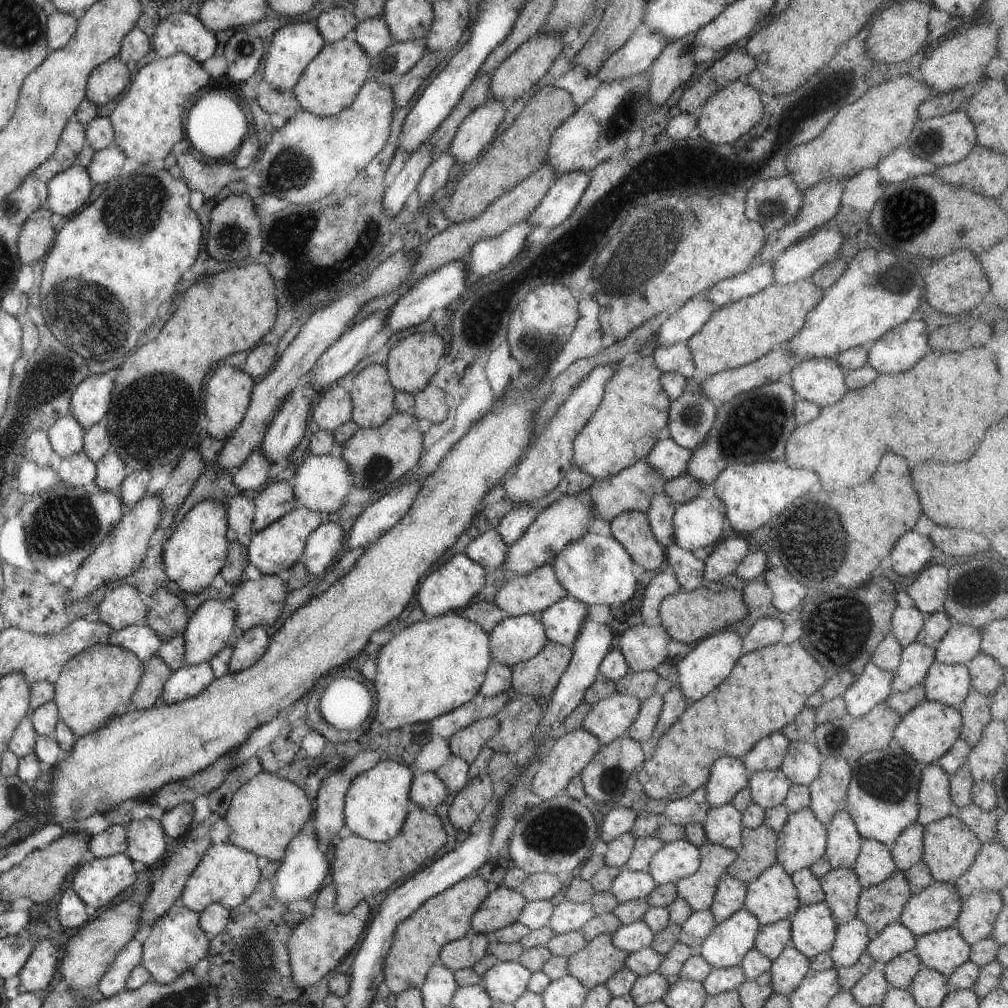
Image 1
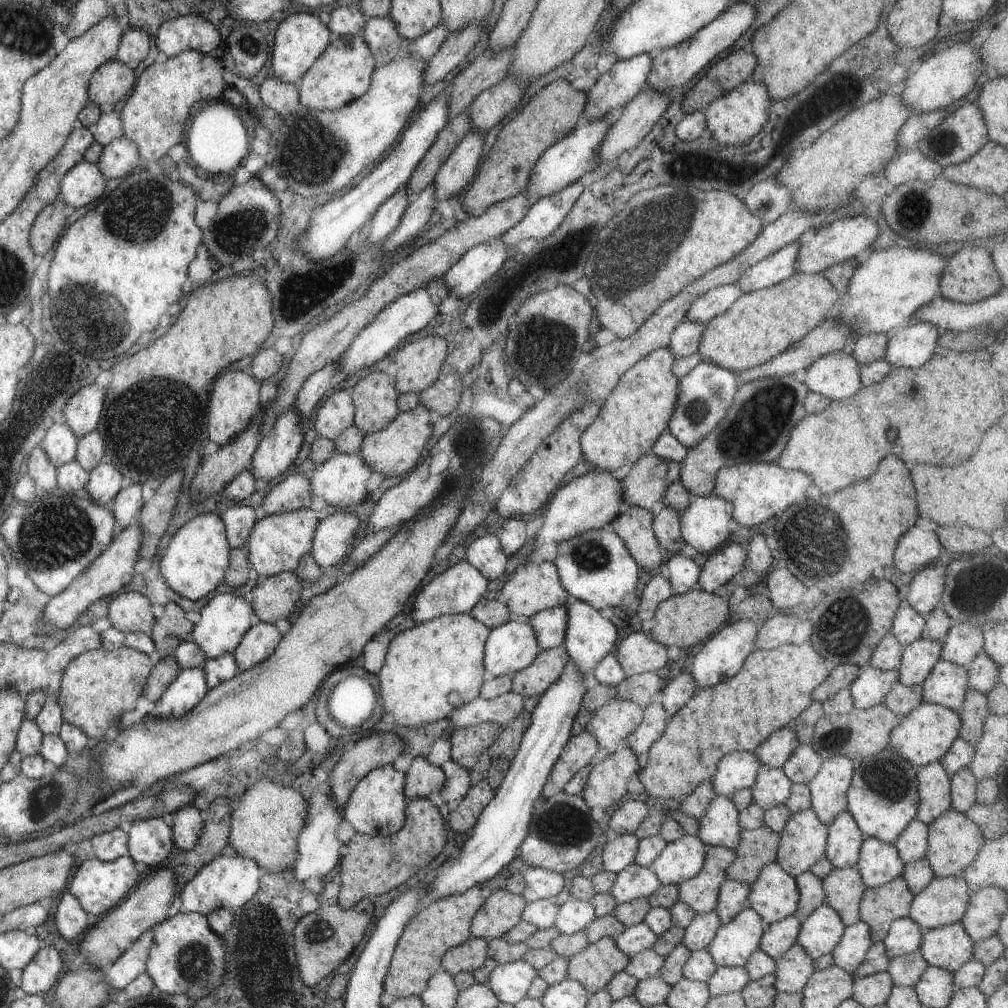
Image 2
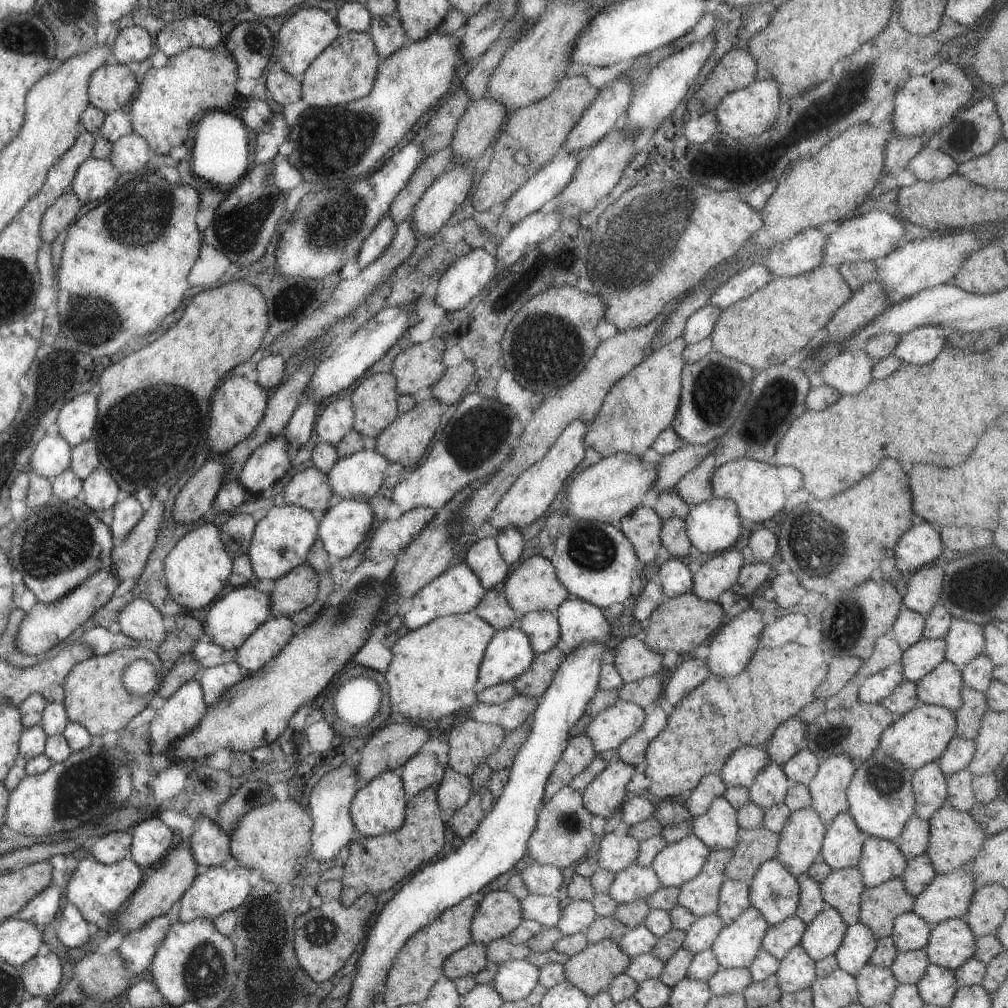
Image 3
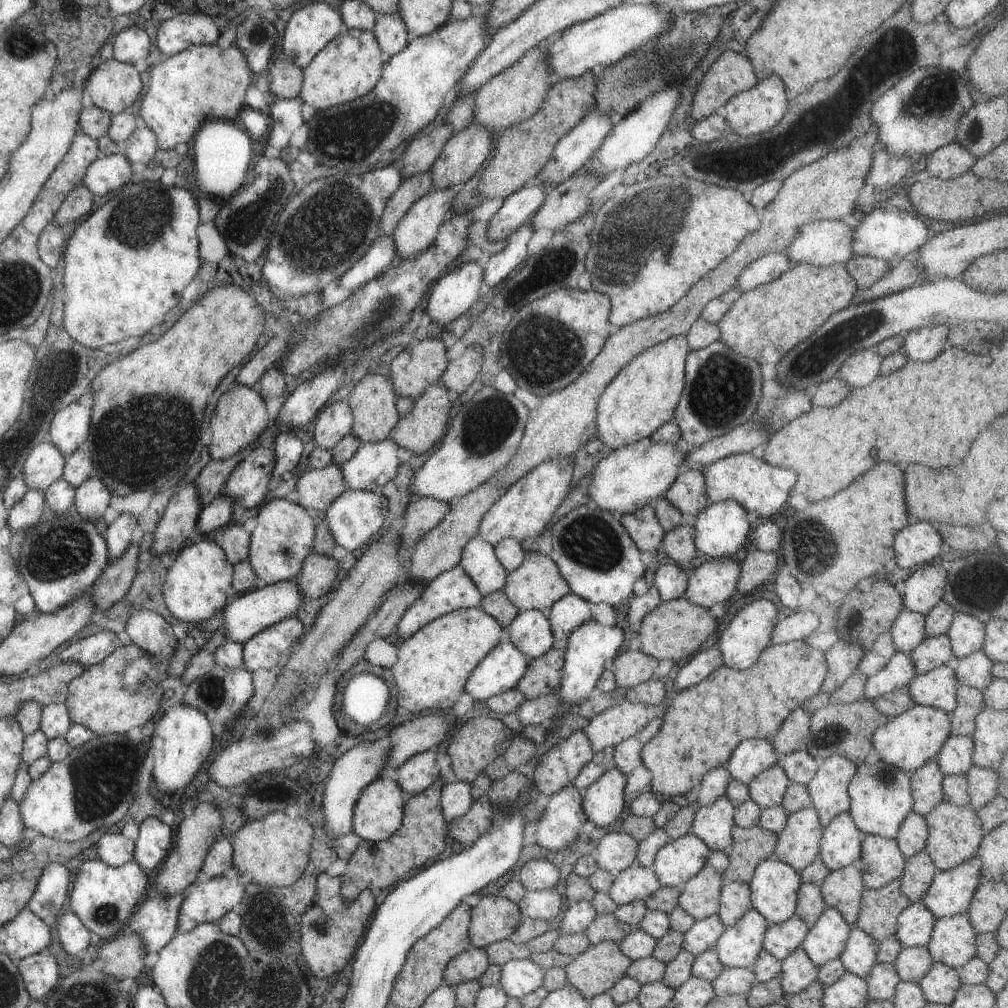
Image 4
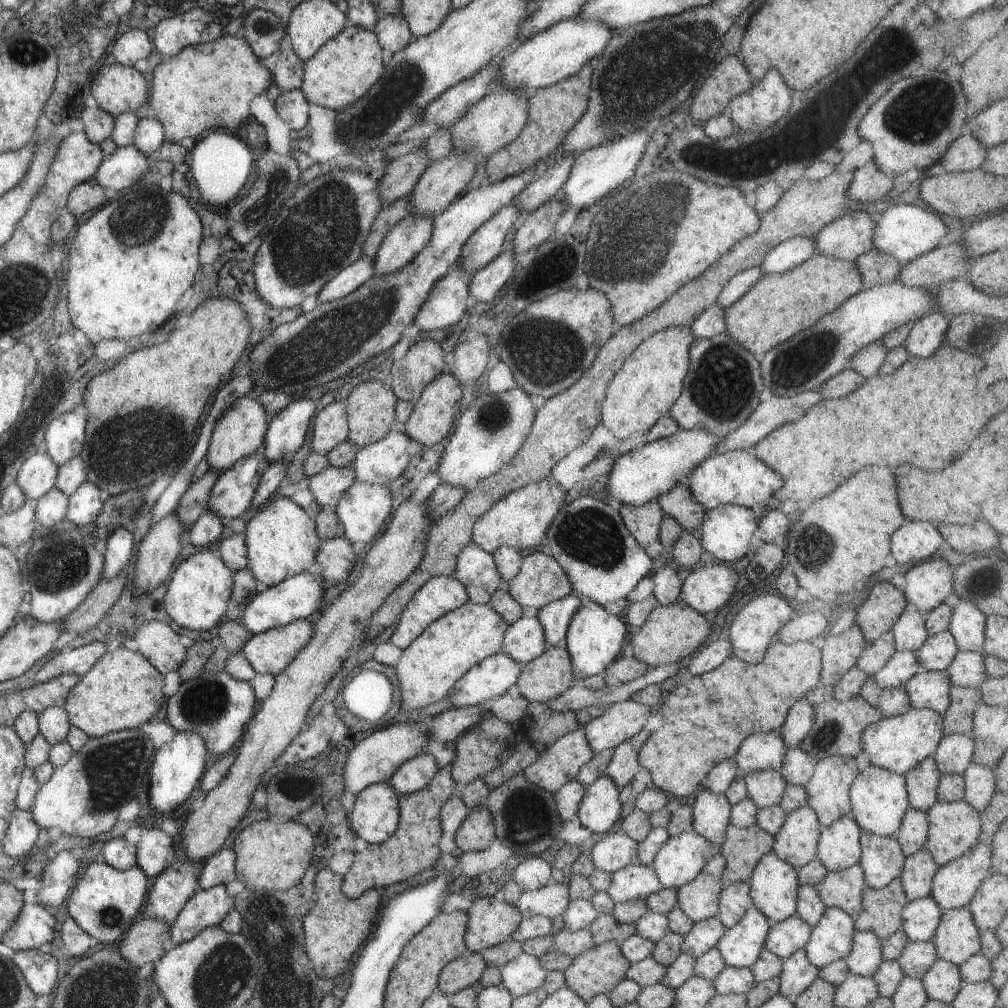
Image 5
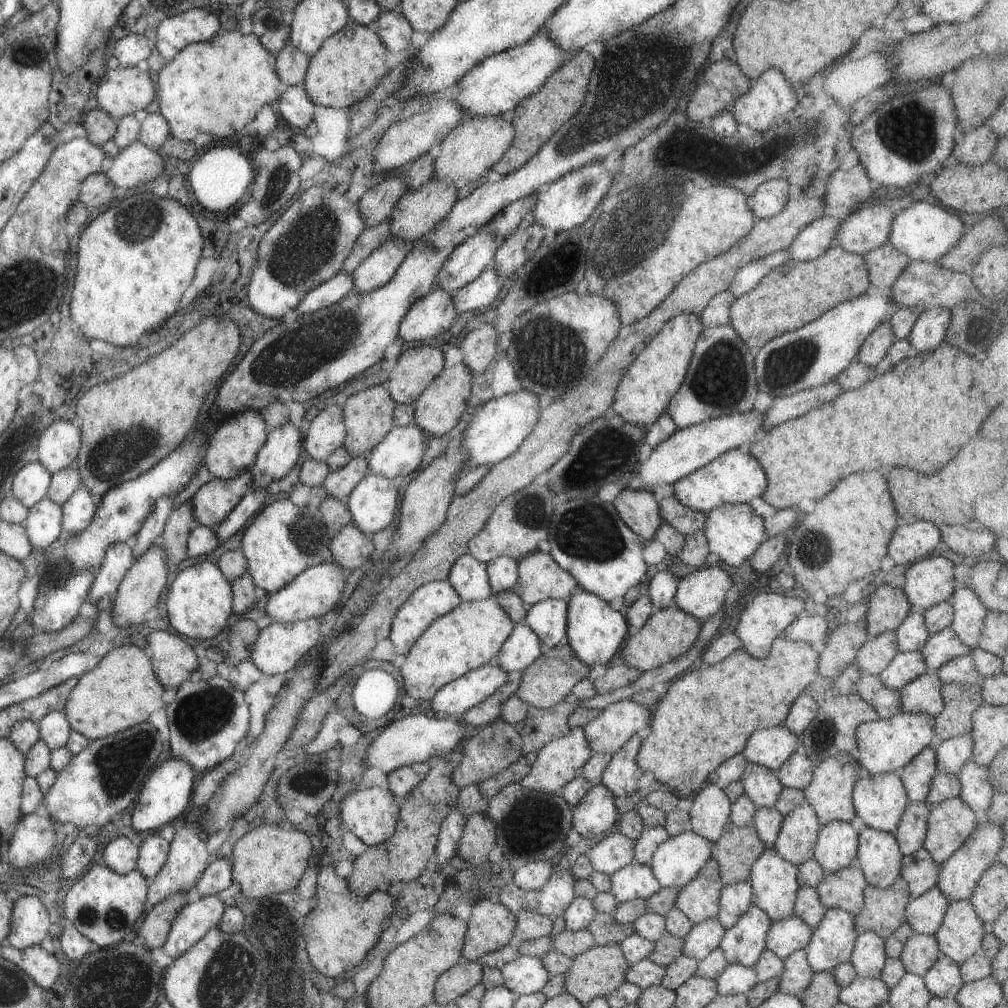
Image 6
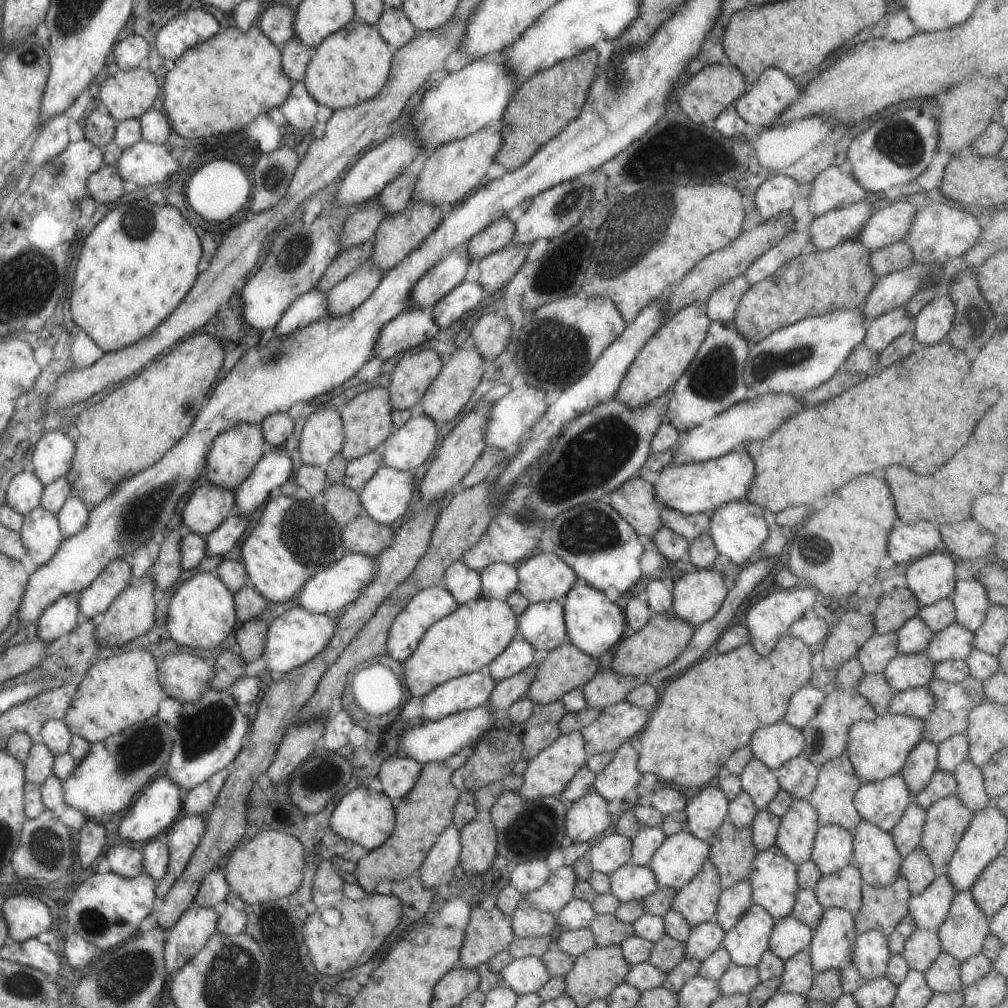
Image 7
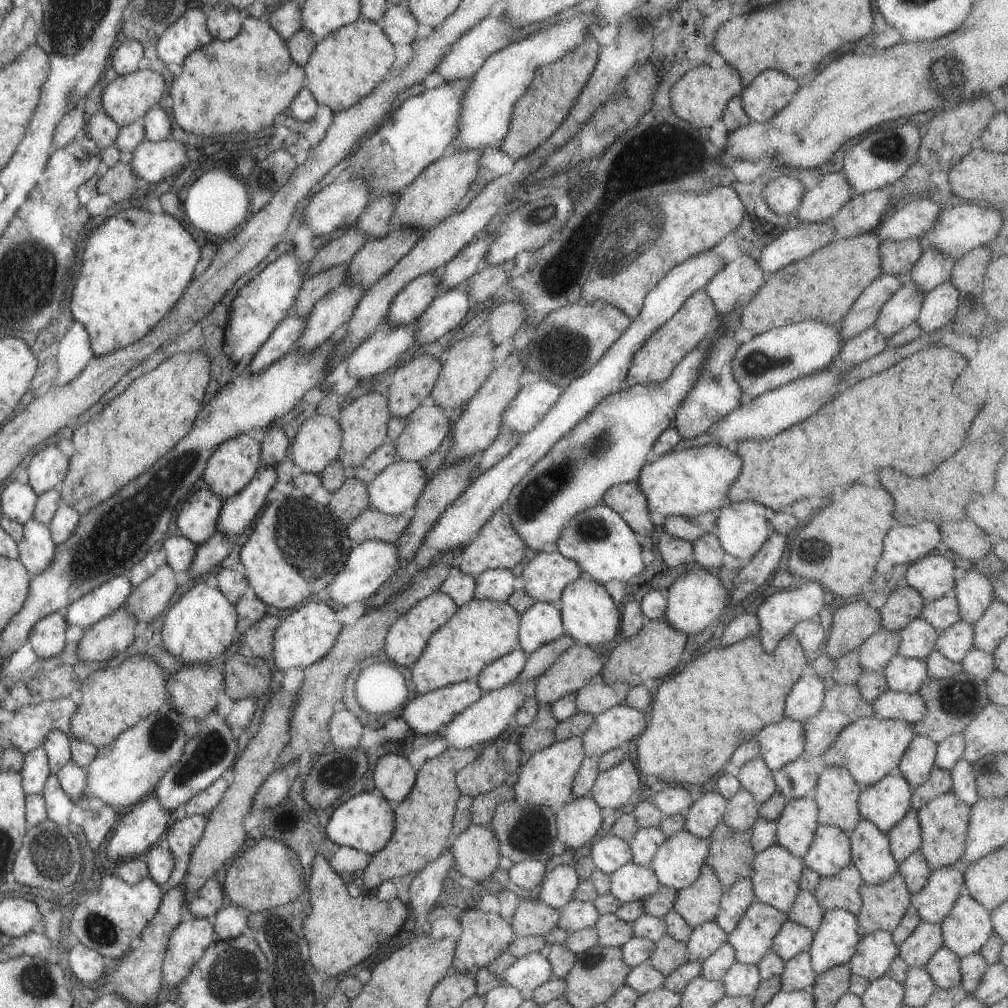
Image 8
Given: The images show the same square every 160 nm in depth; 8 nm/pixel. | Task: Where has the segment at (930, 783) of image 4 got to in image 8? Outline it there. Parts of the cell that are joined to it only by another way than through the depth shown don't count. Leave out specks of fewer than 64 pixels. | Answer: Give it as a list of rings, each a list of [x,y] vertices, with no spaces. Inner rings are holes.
[[[915,735],[907,745],[896,772],[907,781],[911,791],[926,780],[934,766],[935,751],[936,744],[923,735]]]

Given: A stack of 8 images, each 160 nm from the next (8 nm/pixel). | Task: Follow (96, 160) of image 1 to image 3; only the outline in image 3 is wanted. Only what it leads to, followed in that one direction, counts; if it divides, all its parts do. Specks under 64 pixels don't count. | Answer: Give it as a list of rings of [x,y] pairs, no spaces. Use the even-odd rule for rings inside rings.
[[[130,133],[111,143],[107,160],[120,174],[132,173],[138,175],[151,156],[154,156],[154,154],[149,150],[145,140]]]

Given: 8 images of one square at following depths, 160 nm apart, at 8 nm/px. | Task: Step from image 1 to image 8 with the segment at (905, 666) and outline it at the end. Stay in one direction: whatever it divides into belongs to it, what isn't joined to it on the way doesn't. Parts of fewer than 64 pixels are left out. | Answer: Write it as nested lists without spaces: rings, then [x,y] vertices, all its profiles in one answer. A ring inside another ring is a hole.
[[[959,620],[940,631],[934,642],[934,650],[943,658],[959,663],[972,647],[972,636],[972,625],[964,620]]]

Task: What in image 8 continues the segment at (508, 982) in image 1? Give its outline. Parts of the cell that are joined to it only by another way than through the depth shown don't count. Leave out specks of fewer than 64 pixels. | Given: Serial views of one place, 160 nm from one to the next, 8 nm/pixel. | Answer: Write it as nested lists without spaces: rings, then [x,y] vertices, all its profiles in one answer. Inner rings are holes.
[[[540,951],[529,953],[516,958],[501,977],[517,990],[533,990],[551,977],[550,964]]]

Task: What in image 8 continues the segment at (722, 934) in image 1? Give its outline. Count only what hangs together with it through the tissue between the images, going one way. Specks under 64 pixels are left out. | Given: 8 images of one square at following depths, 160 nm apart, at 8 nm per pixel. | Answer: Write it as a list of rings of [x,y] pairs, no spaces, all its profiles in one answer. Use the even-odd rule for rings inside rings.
[[[751,903],[739,919],[737,926],[726,935],[726,941],[734,950],[735,960],[745,965],[755,965],[759,962],[759,959],[770,950],[773,937],[785,920],[785,914],[776,908],[763,903]]]

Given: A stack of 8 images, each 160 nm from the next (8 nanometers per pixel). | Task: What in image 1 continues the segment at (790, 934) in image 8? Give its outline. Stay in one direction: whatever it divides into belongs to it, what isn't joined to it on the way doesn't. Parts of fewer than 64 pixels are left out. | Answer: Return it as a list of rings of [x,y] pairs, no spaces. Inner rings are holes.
[[[790,917],[759,927],[755,935],[753,949],[765,955],[770,961],[777,958],[791,938]]]

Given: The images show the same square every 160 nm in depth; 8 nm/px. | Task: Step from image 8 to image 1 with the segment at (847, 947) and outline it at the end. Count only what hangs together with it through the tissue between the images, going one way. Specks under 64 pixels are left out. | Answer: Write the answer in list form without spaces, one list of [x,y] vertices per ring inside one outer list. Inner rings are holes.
[[[824,901],[800,906],[790,916],[790,921],[791,938],[788,944],[804,957],[813,958],[831,948],[837,926]]]

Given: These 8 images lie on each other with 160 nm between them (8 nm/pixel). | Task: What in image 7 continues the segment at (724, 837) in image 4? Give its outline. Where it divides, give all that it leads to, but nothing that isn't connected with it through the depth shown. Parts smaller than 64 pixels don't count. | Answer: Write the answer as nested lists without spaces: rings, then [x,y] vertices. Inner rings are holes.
[[[705,786],[684,806],[687,820],[682,830],[695,838],[709,840],[715,829],[725,821],[728,800],[719,787]]]

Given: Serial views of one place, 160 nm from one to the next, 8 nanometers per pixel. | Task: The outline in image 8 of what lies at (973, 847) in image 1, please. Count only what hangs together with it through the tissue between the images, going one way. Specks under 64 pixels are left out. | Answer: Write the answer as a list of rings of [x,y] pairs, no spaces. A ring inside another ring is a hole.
[[[951,791],[932,798],[925,806],[916,811],[919,823],[919,850],[926,860],[928,867],[935,870],[952,865],[964,853],[965,831],[971,807],[960,801]]]

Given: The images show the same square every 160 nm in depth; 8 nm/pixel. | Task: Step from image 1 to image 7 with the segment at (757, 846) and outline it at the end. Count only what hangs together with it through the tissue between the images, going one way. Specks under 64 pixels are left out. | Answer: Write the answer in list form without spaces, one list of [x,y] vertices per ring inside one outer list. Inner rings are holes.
[[[725,820],[711,834],[708,844],[708,861],[718,872],[722,889],[748,877],[757,854],[749,826],[734,827]]]

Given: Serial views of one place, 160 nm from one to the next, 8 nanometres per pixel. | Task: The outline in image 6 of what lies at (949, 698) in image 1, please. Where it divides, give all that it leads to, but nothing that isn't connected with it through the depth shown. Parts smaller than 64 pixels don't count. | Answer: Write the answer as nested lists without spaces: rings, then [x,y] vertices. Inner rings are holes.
[[[926,671],[900,689],[901,711],[937,716],[943,708],[942,683],[935,671]]]

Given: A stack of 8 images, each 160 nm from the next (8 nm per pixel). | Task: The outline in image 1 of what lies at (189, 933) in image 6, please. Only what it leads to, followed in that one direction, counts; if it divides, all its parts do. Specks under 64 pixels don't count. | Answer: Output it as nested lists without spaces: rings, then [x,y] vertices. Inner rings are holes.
[[[231,843],[211,844],[202,854],[195,870],[185,881],[178,897],[181,898],[183,907],[187,907],[197,914],[211,903],[219,903],[225,908],[234,909],[245,902],[253,892],[266,862],[266,859],[255,856],[252,852],[241,850]]]

